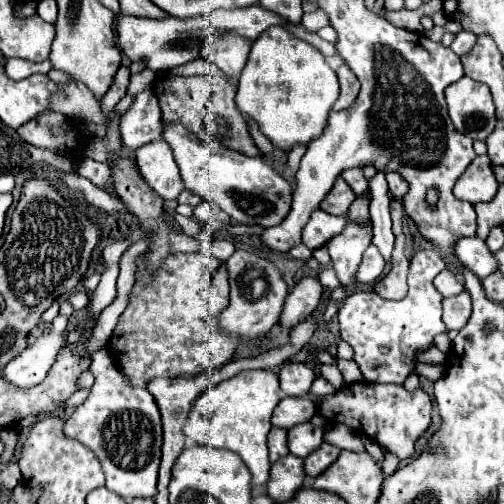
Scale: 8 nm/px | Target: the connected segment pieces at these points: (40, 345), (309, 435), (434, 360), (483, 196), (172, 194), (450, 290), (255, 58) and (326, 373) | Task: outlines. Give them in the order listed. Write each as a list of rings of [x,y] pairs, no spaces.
[[[56,316],[52,322],[52,330],[38,338],[36,344],[28,346],[22,354],[18,354],[12,362],[8,362],[2,370],[6,382],[12,382],[18,388],[32,388],[40,384],[52,366],[58,350],[62,348],[62,332],[66,328],[68,318]]]
[[[304,422],[288,430],[288,448],[294,456],[306,458],[324,442],[324,428],[314,426],[312,422]]]
[[[432,344],[428,350],[424,350],[424,352],[418,356],[418,360],[420,360],[420,362],[426,362],[426,364],[442,364],[442,362],[446,362],[446,354],[440,352],[440,350],[436,348],[436,344]]]
[[[476,156],[454,186],[454,196],[472,204],[490,202],[498,190],[498,182],[488,156]]]
[[[164,140],[144,144],[136,150],[136,164],[146,184],[164,200],[176,200],[184,190],[180,168]]]
[[[442,270],[436,278],[434,278],[434,286],[442,296],[456,296],[464,290],[464,284],[456,278],[454,272],[450,270]]]
[[[272,26],[252,44],[238,82],[236,106],[258,122],[260,132],[266,134],[274,146],[290,150],[294,144],[308,144],[316,134],[322,134],[338,92],[336,72],[326,64],[320,50],[282,26]]]
[[[322,364],[322,368],[320,368],[320,374],[322,374],[322,376],[324,376],[328,382],[332,382],[336,390],[340,390],[340,388],[344,386],[344,382],[342,382],[342,374],[340,374],[340,370],[338,370],[336,366]]]

